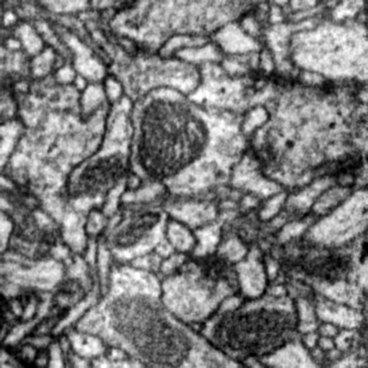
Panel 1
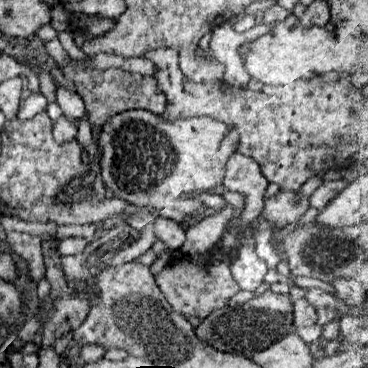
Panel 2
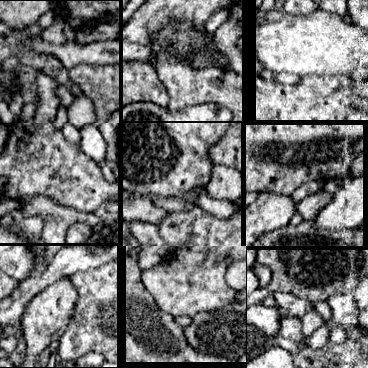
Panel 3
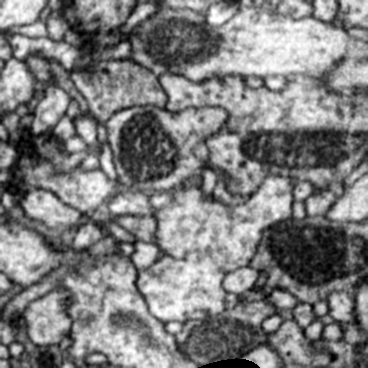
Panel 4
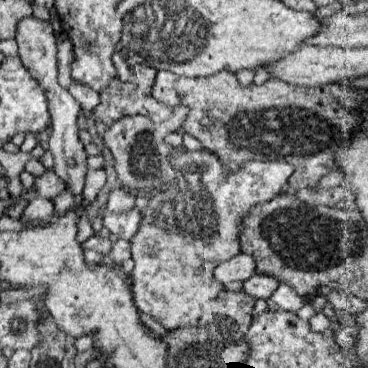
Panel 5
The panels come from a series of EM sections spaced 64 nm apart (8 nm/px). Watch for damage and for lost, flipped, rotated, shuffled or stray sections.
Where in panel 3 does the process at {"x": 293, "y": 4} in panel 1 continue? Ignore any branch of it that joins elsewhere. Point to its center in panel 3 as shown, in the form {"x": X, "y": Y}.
{"x": 299, "y": 3}

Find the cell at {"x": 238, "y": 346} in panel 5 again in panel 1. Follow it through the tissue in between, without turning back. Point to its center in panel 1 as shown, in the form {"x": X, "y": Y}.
{"x": 293, "y": 362}

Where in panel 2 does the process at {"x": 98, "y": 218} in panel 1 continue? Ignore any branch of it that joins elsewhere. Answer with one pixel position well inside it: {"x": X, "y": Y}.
{"x": 71, "y": 246}

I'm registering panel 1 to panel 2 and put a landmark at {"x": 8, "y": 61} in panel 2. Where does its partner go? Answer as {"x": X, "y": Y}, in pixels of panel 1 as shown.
{"x": 38, "y": 37}

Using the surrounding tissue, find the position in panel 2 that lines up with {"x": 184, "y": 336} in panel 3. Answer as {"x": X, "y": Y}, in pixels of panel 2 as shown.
{"x": 191, "y": 334}

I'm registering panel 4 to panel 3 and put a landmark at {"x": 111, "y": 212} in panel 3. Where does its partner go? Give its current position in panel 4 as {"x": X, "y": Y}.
{"x": 116, "y": 215}

